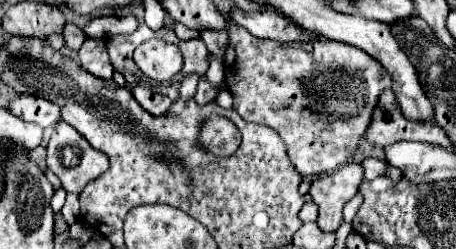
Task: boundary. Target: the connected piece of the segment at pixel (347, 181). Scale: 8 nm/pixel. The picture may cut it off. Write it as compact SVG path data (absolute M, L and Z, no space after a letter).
M344 164L334 174L316 178L310 186L310 196L320 208L318 226L324 232L336 232L342 224L344 204L358 192L364 180L364 168L360 164Z

